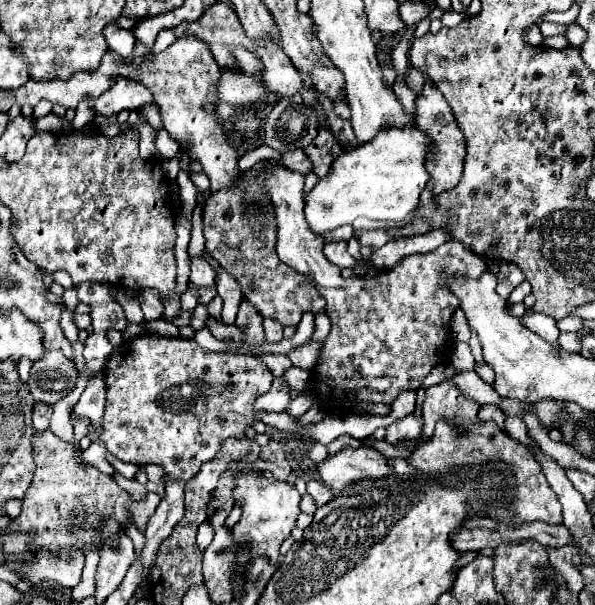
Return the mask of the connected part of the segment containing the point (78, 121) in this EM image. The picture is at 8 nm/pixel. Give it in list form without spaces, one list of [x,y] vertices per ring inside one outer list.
[[[81,103],[81,105],[77,107],[77,115],[75,115],[75,119],[73,119],[73,127],[75,127],[75,129],[85,127],[87,123],[93,121],[93,117],[95,117],[95,113],[91,111],[89,103]]]

